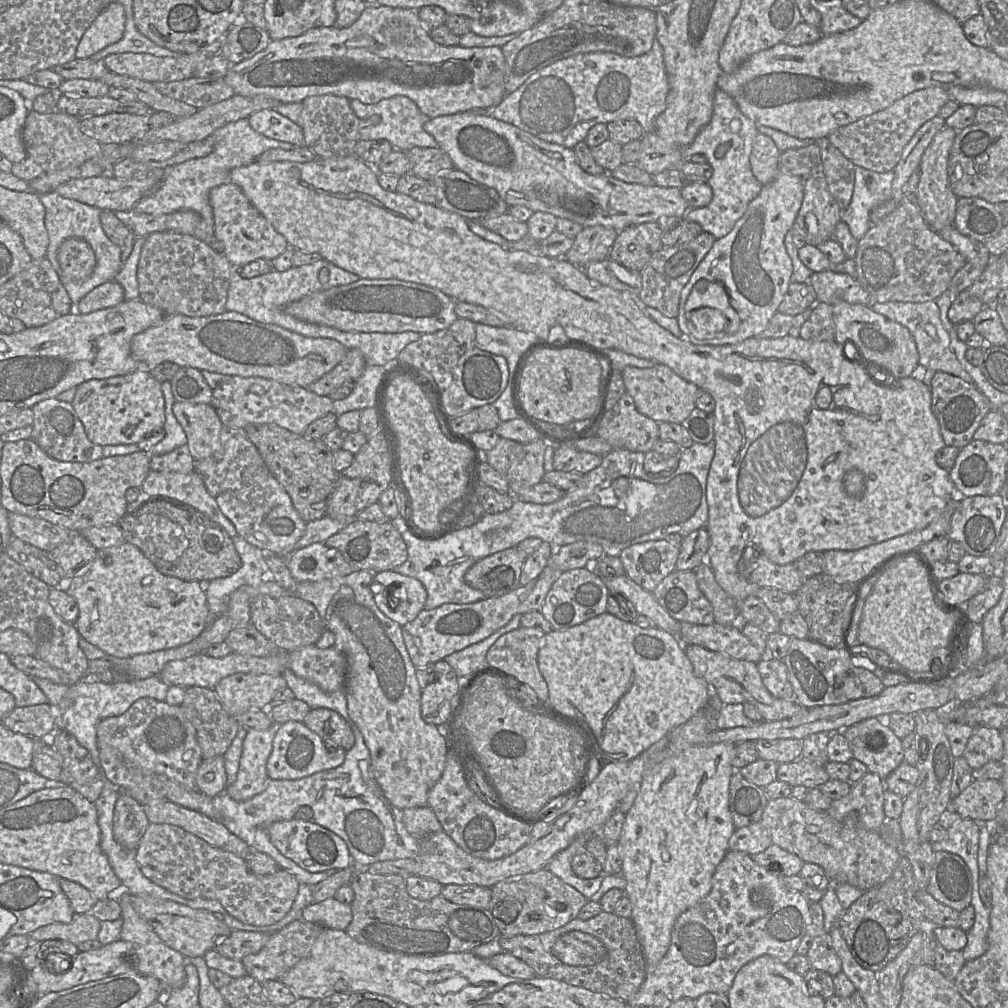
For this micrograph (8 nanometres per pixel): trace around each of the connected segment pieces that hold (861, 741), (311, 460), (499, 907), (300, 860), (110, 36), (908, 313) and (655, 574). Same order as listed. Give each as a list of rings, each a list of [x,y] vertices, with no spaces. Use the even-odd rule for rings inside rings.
[[[868,718],[842,731],[856,760],[866,765],[869,772],[884,780],[903,761],[902,739],[898,738],[882,718]]]
[[[274,423],[250,424],[244,430],[303,520],[310,522],[325,516],[339,479],[333,467],[333,451],[322,440],[307,440],[303,434],[295,434]]]
[[[546,868],[504,879],[491,887],[489,905],[503,936],[535,935],[566,925],[578,916],[588,899]]]
[[[296,817],[290,820],[276,821],[268,827],[268,834],[271,843],[282,855],[309,872],[342,870],[353,864],[344,840],[313,821],[303,821]]]
[[[113,1],[92,21],[77,45],[75,58],[85,59],[119,41],[124,32],[123,6]]]
[[[934,300],[925,302],[877,302],[872,304],[870,308],[910,331],[919,354],[919,365],[934,371],[942,371],[958,376],[967,383],[974,384],[972,377],[966,372],[951,349],[950,335],[943,327],[940,310]]]
[[[651,540],[633,544],[619,555],[625,574],[647,591],[653,592],[658,584],[676,570],[680,547],[668,540]]]

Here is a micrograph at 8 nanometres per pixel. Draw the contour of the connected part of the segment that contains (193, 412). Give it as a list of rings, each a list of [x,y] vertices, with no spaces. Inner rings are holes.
[[[176,401],[172,411],[186,434],[189,452],[195,461],[210,457],[221,449],[223,424],[211,404]]]

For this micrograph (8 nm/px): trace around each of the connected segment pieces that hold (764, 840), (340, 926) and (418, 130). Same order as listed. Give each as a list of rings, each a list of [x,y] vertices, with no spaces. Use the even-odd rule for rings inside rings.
[[[762,822],[736,829],[729,839],[729,850],[755,855],[772,844],[770,833]]]
[[[333,897],[308,905],[303,909],[300,919],[326,928],[345,931],[352,918],[351,906]]]
[[[394,96],[375,104],[364,104],[359,100],[350,100],[350,105],[356,116],[362,121],[373,115],[380,117],[379,124],[359,129],[360,141],[387,140],[394,149],[403,152],[414,147],[439,147],[435,138],[424,130],[424,124],[431,118],[423,114],[415,102],[406,96]]]

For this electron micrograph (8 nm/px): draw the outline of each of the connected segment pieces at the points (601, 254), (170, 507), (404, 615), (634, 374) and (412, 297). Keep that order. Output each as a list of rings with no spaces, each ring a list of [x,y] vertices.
[[[603,225],[584,227],[563,258],[584,269],[592,261],[608,258],[617,234],[614,228]]]
[[[169,497],[141,504],[119,522],[125,542],[135,545],[166,576],[184,581],[228,577],[241,567],[231,537],[216,521],[190,505]]]
[[[394,570],[376,573],[370,590],[379,610],[400,626],[413,621],[427,599],[427,591],[418,579]]]
[[[655,364],[650,368],[627,366],[621,374],[626,392],[633,398],[637,410],[657,423],[681,424],[696,407],[699,388],[678,376],[664,364]]]
[[[364,279],[332,287],[304,296],[285,306],[284,312],[299,320],[312,324],[325,325],[348,332],[400,333],[406,331],[420,334],[433,333],[448,328],[458,316],[454,310],[455,301],[440,291],[424,284],[399,279]]]

